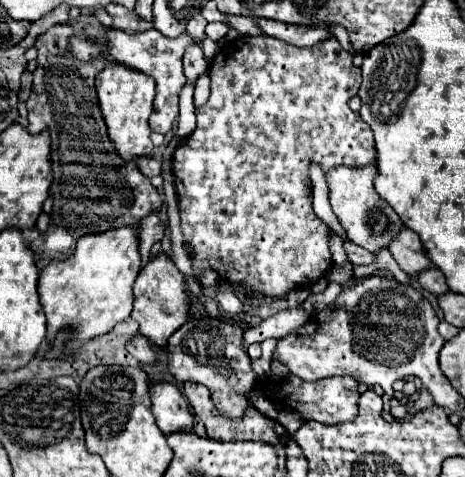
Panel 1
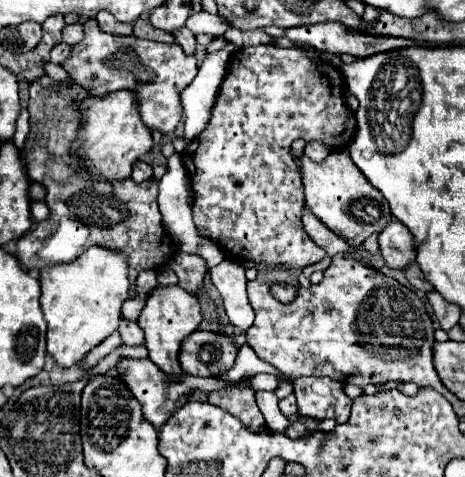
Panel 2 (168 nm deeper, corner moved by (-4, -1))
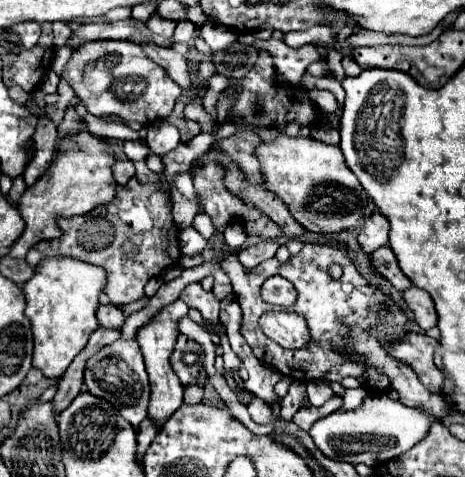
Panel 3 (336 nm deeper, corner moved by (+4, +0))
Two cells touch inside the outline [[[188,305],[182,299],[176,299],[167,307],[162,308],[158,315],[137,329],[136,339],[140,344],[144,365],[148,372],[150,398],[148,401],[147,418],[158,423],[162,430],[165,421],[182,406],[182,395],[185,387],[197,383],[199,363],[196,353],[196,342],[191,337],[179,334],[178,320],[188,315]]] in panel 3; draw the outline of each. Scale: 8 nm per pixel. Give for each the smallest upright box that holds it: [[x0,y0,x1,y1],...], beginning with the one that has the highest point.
[[136,299,188,430],[170,334,199,387]]

